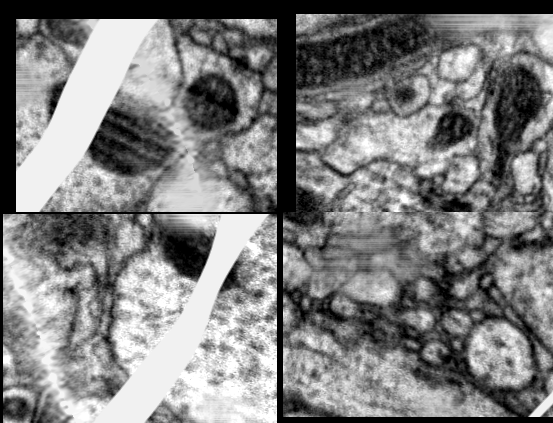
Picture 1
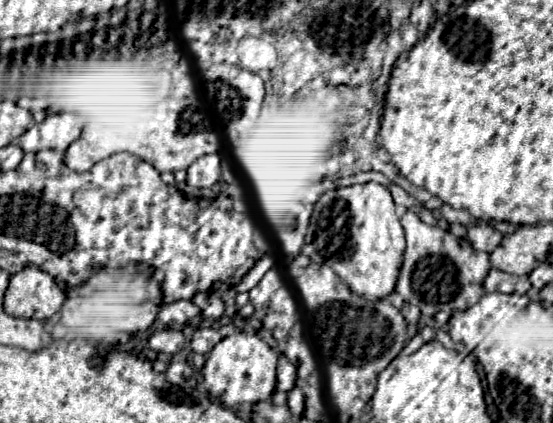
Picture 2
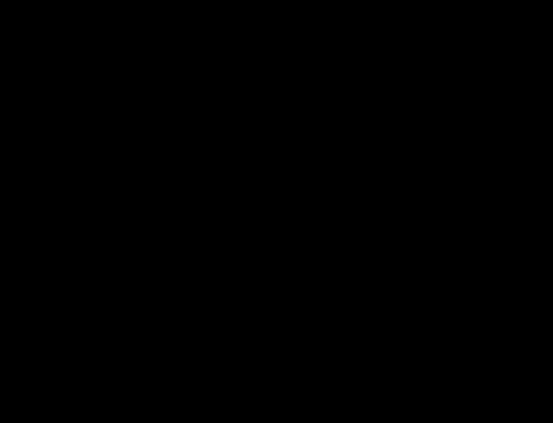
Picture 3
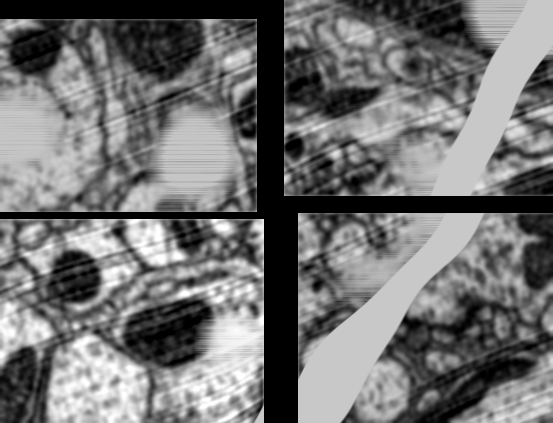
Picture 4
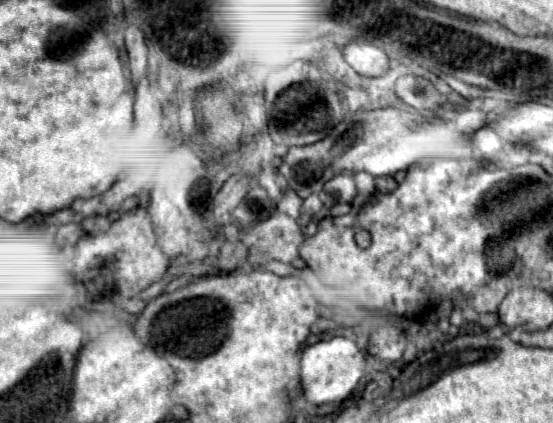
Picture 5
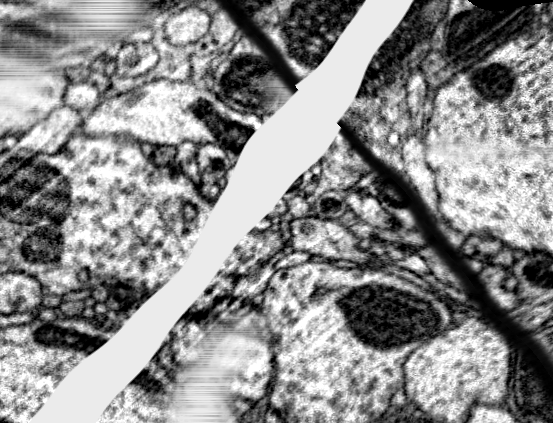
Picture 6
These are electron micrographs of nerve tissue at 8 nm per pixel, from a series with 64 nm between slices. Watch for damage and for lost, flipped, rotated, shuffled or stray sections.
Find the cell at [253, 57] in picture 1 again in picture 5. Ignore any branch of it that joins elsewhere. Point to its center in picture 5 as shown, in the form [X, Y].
[67, 238]

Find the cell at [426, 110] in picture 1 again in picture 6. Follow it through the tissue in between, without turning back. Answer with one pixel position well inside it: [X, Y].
[165, 112]

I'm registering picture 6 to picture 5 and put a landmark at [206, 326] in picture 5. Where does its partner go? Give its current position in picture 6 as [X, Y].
[378, 315]

